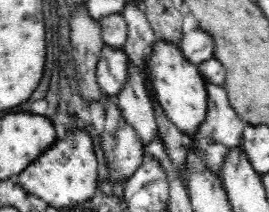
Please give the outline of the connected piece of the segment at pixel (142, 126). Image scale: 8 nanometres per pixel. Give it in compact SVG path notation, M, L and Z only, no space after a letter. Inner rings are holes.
M130 63L127 65L128 81L121 93L113 97L115 104L119 106L123 118L127 124L134 127L144 144L157 139L158 125L156 115L143 84L143 76L139 70Z

